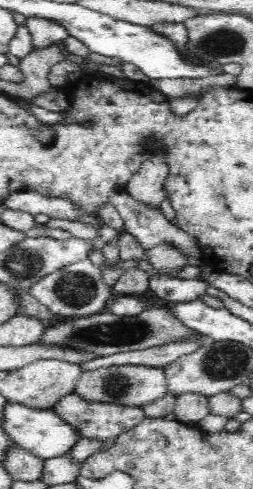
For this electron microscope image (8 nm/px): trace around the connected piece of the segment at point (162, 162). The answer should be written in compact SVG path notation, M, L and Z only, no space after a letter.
M164 153L146 159L135 175L128 181L125 191L152 209L159 209L165 201L165 179L169 166Z

